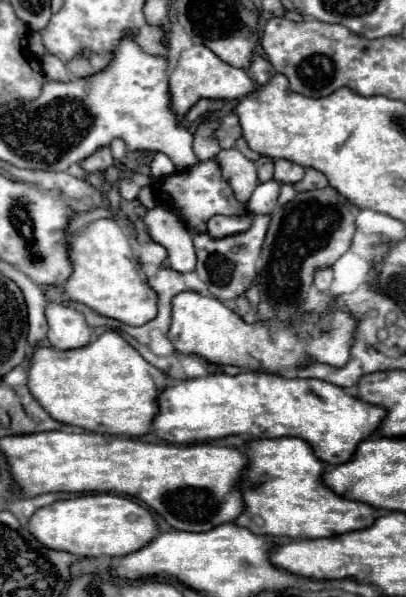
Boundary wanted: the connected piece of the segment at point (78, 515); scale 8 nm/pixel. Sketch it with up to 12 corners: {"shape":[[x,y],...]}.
{"shape":[[117,494],[39,508],[29,532],[73,556],[121,558],[157,536]]}

